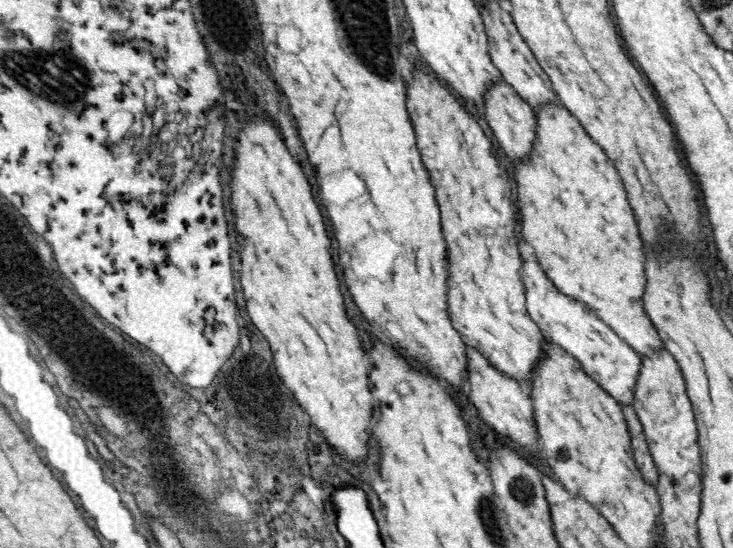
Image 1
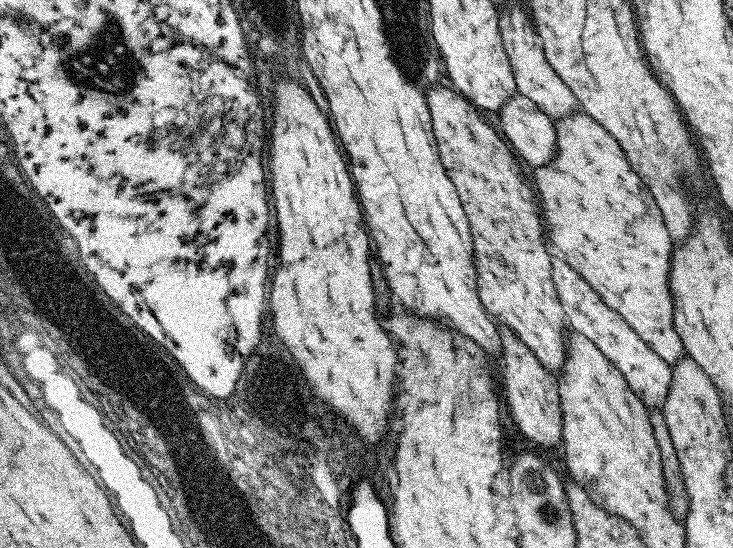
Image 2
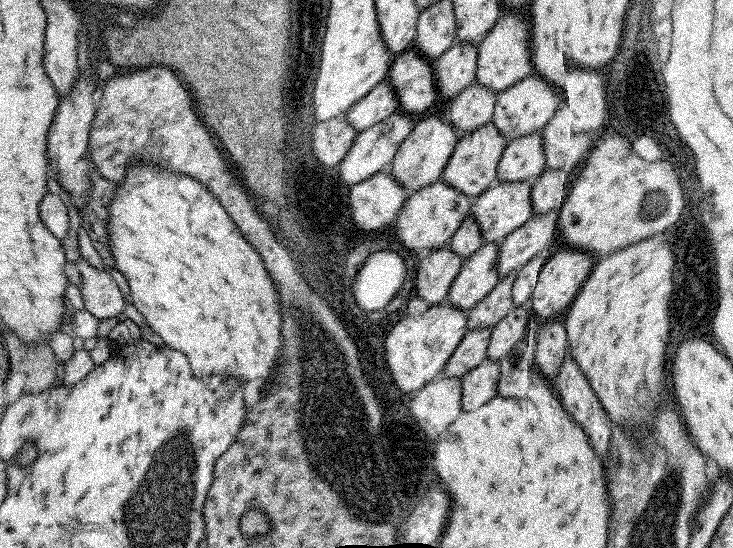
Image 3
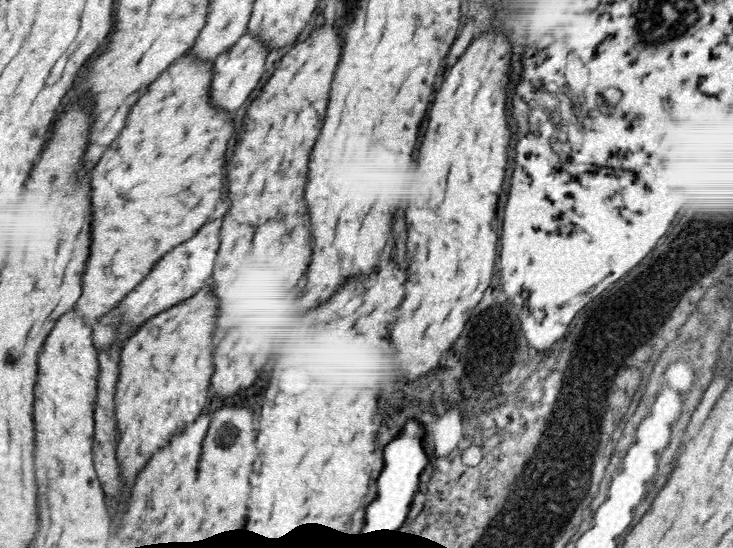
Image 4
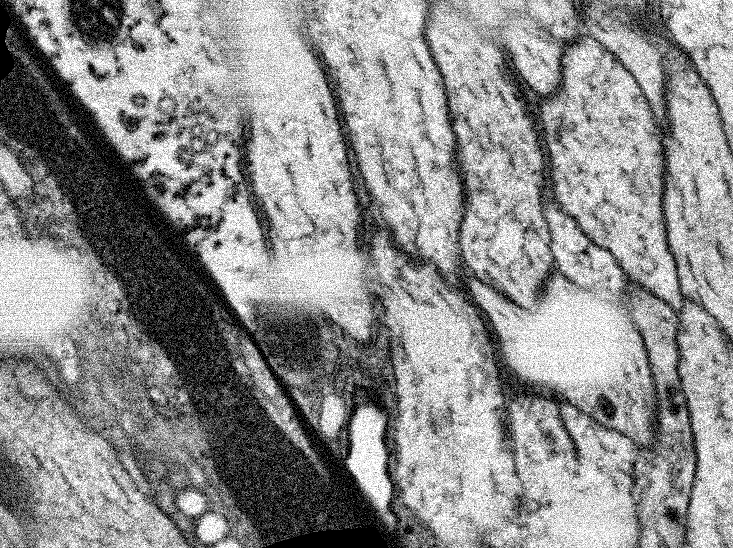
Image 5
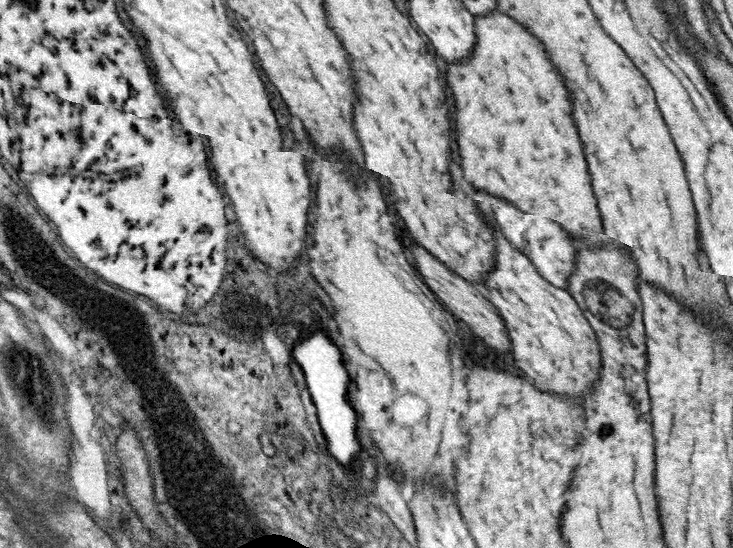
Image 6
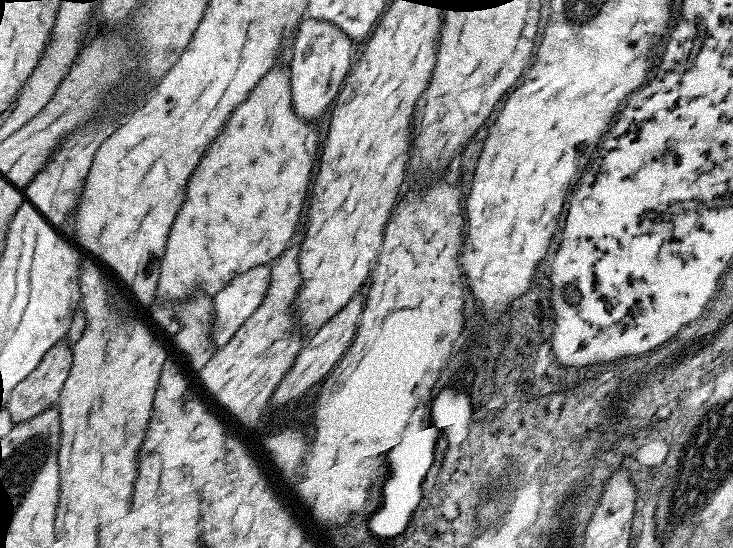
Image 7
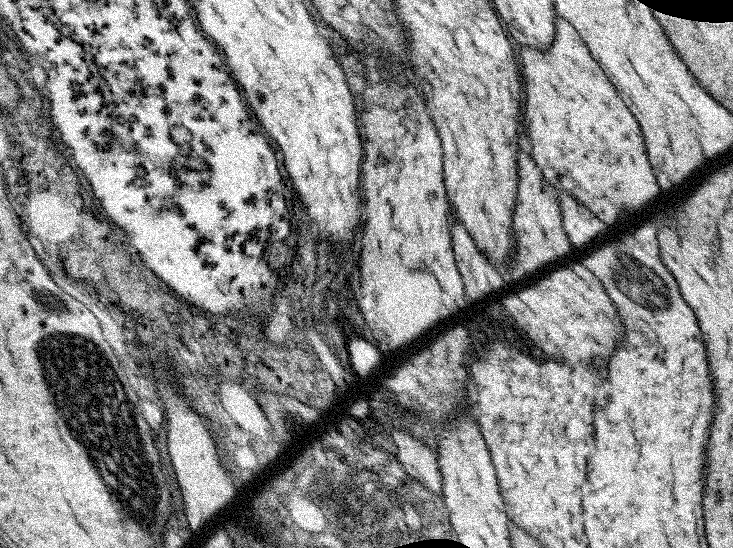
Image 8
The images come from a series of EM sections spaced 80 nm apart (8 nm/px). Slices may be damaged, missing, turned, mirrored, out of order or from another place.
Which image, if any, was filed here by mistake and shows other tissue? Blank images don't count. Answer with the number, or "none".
3

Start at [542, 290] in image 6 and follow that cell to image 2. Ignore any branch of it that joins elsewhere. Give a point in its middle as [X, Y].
[607, 438]

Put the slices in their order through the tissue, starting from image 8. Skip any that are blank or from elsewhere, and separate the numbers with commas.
8, 7, 6, 5, 4, 2, 1

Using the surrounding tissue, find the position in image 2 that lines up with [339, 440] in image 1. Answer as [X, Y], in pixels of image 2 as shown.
[367, 456]

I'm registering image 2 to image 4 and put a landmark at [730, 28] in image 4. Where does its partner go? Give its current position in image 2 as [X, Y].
[35, 73]

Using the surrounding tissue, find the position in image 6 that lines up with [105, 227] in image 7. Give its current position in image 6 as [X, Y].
[647, 158]

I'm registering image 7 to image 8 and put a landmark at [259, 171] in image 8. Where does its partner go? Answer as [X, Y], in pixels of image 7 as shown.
[591, 218]

